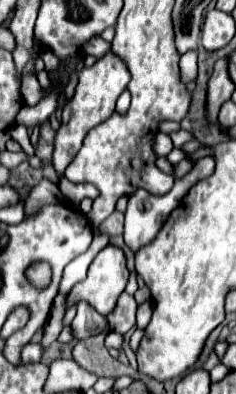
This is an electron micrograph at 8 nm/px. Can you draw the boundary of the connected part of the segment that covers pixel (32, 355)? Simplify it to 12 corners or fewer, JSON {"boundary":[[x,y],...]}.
{"boundary":[[40,343],[22,349],[22,363],[36,363],[42,357]]}

